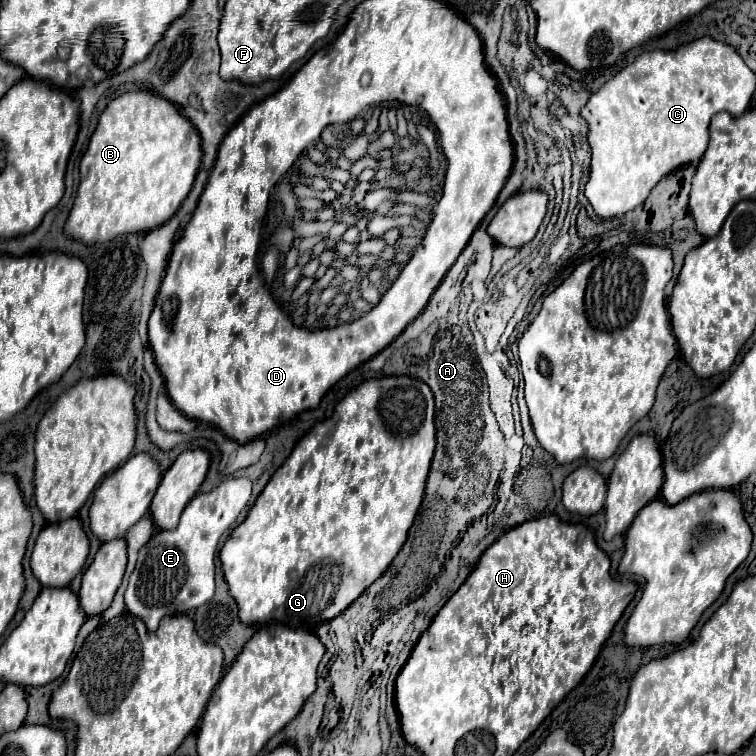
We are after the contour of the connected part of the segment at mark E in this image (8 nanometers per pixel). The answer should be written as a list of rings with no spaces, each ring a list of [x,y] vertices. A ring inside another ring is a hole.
[[[233,478],[221,482],[207,494],[197,494],[181,514],[177,528],[159,530],[141,550],[137,566],[129,578],[125,606],[141,616],[151,632],[161,618],[169,614],[187,614],[199,604],[207,604],[215,592],[215,552],[223,532],[231,528],[251,496],[249,478]]]

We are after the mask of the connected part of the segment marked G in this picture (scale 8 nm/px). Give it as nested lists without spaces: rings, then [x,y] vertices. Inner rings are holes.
[[[387,376],[379,380],[367,380],[351,390],[337,406],[333,416],[313,426],[309,434],[305,434],[299,444],[293,448],[291,456],[285,460],[285,464],[273,474],[273,478],[267,482],[259,498],[255,500],[253,508],[249,510],[247,518],[241,526],[237,526],[225,546],[219,552],[225,580],[229,584],[229,592],[239,604],[239,618],[247,624],[263,624],[269,620],[279,620],[289,624],[291,628],[305,628],[313,630],[317,624],[327,622],[341,614],[347,606],[351,606],[393,562],[397,552],[407,540],[407,532],[417,516],[417,510],[421,506],[423,494],[425,494],[425,480],[429,472],[429,464],[435,450],[435,408],[433,408],[433,392],[431,388],[417,378],[411,376]]]

